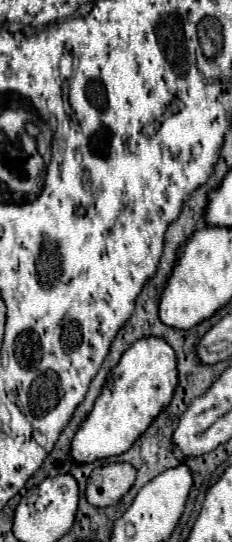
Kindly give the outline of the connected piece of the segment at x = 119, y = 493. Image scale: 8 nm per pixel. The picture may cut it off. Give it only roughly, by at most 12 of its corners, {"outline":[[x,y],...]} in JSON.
{"outline":[[130,463],[92,471],[86,497],[94,507],[118,503],[134,485]]}

